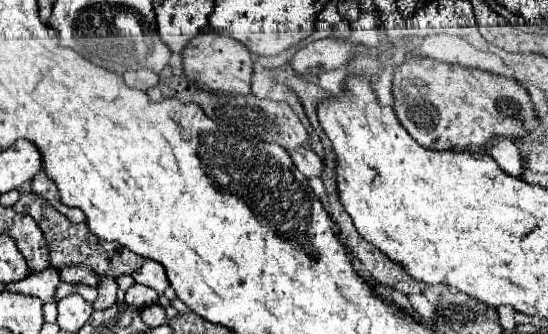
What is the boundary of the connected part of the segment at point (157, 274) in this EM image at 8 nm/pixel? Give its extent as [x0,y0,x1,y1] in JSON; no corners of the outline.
[132,259,170,295]

